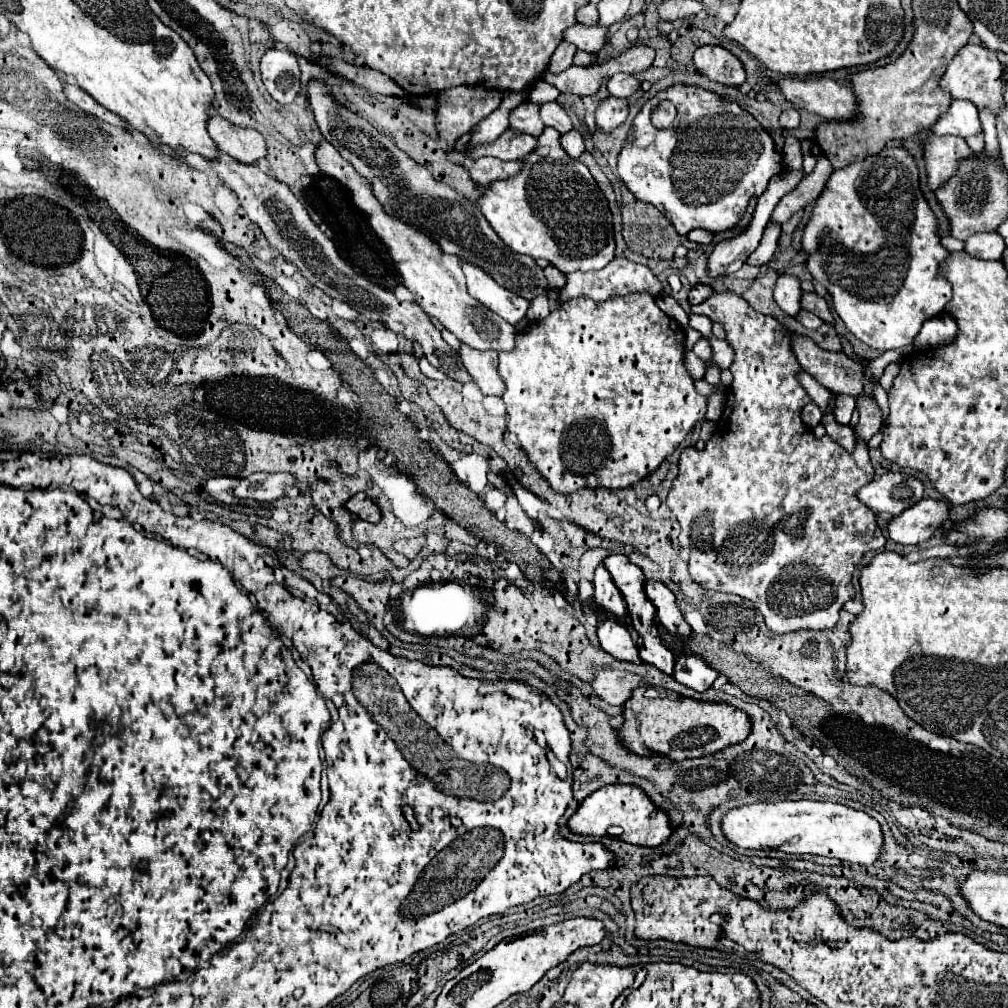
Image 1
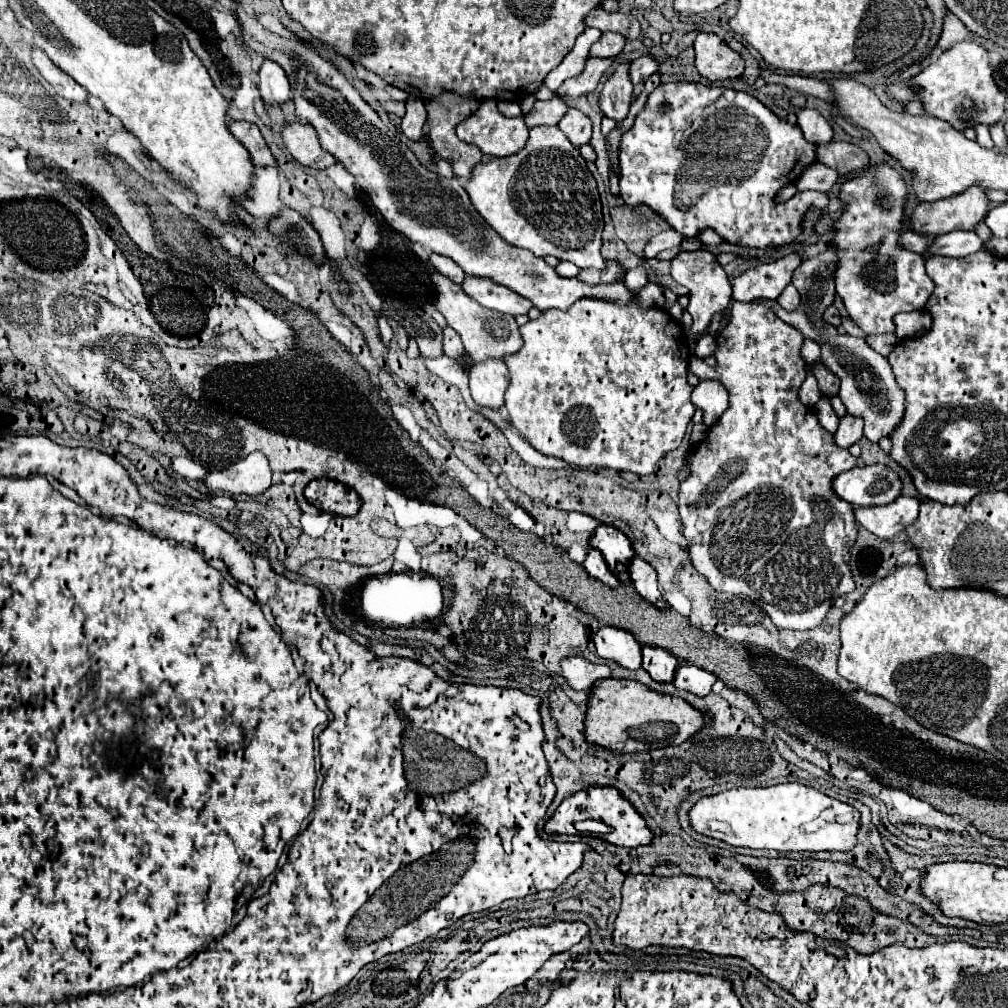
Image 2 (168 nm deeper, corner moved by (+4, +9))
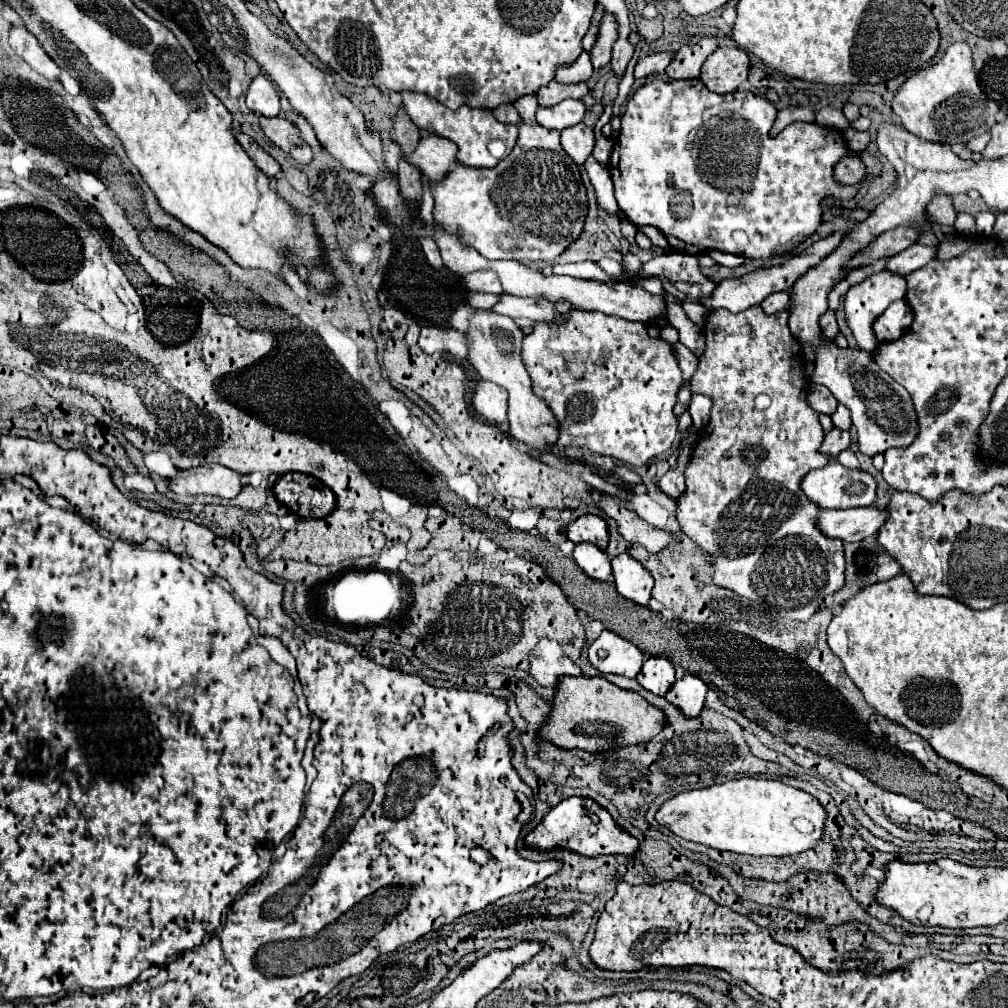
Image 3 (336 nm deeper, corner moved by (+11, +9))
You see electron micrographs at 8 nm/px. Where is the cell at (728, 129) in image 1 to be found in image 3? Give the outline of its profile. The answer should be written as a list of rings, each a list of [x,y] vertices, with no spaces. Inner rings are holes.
[[[653,79],[639,87],[627,101],[627,111],[621,117],[621,133],[607,163],[621,211],[635,227],[657,227],[673,251],[689,255],[699,255],[709,249],[751,259],[791,253],[817,231],[827,197],[849,201],[859,193],[863,181],[841,185],[833,179],[837,161],[847,155],[857,155],[865,165],[865,179],[879,177],[883,165],[867,151],[853,153],[845,143],[843,131],[837,127],[797,121],[777,137],[769,137],[775,117],[777,109],[767,99],[739,91],[717,95],[707,91],[699,79]]]

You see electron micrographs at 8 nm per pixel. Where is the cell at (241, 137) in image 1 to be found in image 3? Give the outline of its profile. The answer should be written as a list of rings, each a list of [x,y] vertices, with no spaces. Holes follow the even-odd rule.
[[[239,133],[239,135],[237,135],[237,141],[239,141],[241,147],[247,151],[247,155],[253,159],[253,163],[255,163],[267,177],[277,177],[277,175],[281,173],[281,165],[279,165],[271,155],[267,155],[249,135]]]

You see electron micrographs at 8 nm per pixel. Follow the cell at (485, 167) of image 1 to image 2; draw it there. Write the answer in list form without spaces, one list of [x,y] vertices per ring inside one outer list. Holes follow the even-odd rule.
[[[442,91],[440,95],[430,97],[426,101],[426,109],[428,109],[428,121],[426,123],[428,123],[428,129],[430,129],[428,135],[430,135],[430,141],[432,141],[434,153],[440,155],[440,157],[444,157],[444,159],[450,159],[452,161],[452,167],[454,167],[454,175],[464,177],[464,179],[470,177],[474,165],[482,161],[484,153],[480,149],[474,149],[474,145],[466,145],[466,143],[458,141],[454,129],[458,127],[458,124],[462,120],[470,117],[472,113],[476,113],[478,111],[478,105],[480,105],[480,101],[476,97],[470,97],[470,95],[464,95],[462,97],[462,95],[456,95],[452,91]]]

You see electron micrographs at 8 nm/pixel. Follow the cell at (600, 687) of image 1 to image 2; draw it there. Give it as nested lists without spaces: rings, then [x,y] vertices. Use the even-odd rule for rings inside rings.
[[[568,657],[562,661],[560,675],[564,675],[568,679],[572,689],[590,691],[590,685],[594,685],[594,681],[612,677],[612,667],[590,663],[584,657]]]

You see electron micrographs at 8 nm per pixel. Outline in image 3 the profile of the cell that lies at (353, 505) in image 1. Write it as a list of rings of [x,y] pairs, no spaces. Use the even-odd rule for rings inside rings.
[[[303,473],[277,477],[273,485],[275,499],[291,513],[303,519],[323,519],[335,509],[335,495],[319,479]]]

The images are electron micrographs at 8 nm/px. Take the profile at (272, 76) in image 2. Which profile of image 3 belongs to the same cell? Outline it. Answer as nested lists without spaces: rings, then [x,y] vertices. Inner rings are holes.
[[[259,75],[253,79],[253,83],[249,85],[249,91],[247,91],[247,107],[253,113],[263,115],[263,117],[277,117],[279,115],[279,111],[281,111],[279,93],[267,77]]]

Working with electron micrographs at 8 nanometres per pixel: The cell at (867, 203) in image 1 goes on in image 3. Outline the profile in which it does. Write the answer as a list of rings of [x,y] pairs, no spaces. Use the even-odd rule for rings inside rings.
[[[889,271],[875,273],[875,275],[871,275],[871,277],[867,277],[861,285],[855,285],[855,287],[851,287],[851,289],[847,291],[845,301],[843,301],[843,303],[845,303],[845,315],[847,315],[847,323],[849,323],[849,327],[851,327],[851,331],[853,331],[853,335],[855,335],[855,339],[857,339],[857,343],[859,343],[861,349],[873,351],[873,349],[879,345],[879,341],[877,341],[877,337],[875,337],[875,333],[873,333],[873,321],[875,321],[893,301],[903,299],[905,293],[907,293],[905,277],[893,275],[893,273],[889,273]]]

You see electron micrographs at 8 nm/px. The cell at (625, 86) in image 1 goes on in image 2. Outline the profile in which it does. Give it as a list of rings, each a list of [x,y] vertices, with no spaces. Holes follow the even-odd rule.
[[[644,55],[644,57],[638,57],[630,63],[630,81],[632,83],[642,83],[646,81],[652,73],[656,73],[658,69],[658,63],[654,57],[650,55]]]

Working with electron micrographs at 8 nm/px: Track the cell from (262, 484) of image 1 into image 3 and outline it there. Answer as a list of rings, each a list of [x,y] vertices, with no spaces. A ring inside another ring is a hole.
[[[199,465],[171,477],[169,489],[177,495],[217,495],[231,499],[243,487],[241,477],[241,473],[223,465]]]

